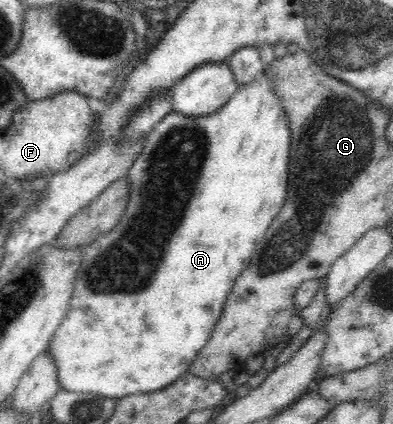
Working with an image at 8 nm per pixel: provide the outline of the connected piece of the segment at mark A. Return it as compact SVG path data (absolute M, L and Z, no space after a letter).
M266 65L262 67L262 73L258 77L254 77L252 81L244 85L238 85L234 95L218 111L210 115L188 117L172 109L156 124L156 127L145 137L140 155L134 159L134 163L130 165L126 173L129 190L124 213L120 215L114 229L82 248L80 267L76 269L74 283L72 283L68 313L48 339L45 351L54 360L60 388L70 393L88 393L106 399L120 400L128 395L148 394L169 387L187 371L190 361L204 347L216 321L220 319L226 297L246 261L252 255L256 243L265 234L271 221L278 215L286 201L290 144L288 116L285 114L280 98L275 94L273 79Z

